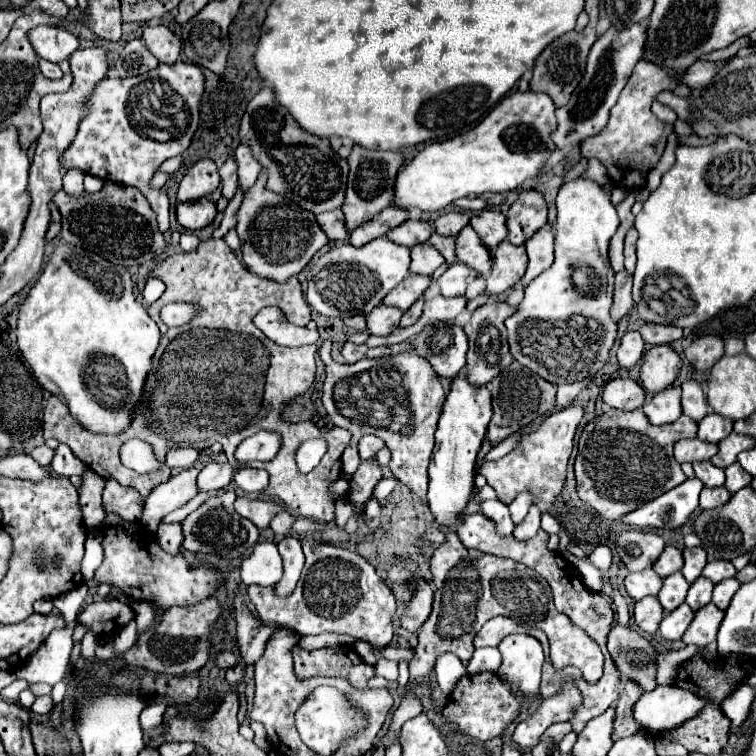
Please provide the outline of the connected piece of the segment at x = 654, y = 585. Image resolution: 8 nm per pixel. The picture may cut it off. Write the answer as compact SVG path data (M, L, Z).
M651 568L633 572L625 578L625 588L633 600L641 600L645 596L657 596L661 586L663 586L661 576L657 576L657 572L653 572Z

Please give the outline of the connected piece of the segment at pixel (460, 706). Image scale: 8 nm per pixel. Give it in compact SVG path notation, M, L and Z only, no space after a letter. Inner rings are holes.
M475 674L465 676L459 680L457 688L451 694L449 704L443 710L443 716L457 724L457 730L473 740L491 740L495 736L501 736L501 732L517 718L521 700L509 690L509 686L497 676L497 674Z

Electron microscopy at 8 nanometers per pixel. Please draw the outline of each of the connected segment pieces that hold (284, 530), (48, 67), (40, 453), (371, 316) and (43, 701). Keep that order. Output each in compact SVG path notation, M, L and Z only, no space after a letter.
M287 511L280 512L271 521L270 527L275 533L288 534L295 521L295 518Z
M39 60L39 68L41 68L41 72L47 76L47 78L51 78L51 80L57 80L57 78L61 78L63 76L63 72L61 72L61 68L57 66L57 64L53 64L53 62L49 62L49 60Z
M39 446L33 452L29 452L29 456L33 456L33 460L37 460L41 466L47 468L49 462L51 462L51 458L53 458L53 450L47 448L47 446Z
M379 304L377 308L373 308L373 312L367 314L367 330L373 336L389 336L393 332L393 328L399 326L401 314L403 312L399 308Z
M47 694L47 696L37 696L35 698L35 702L33 702L33 706L31 706L31 710L35 712L35 714L49 714L49 710L53 708L53 698L51 698L51 694Z

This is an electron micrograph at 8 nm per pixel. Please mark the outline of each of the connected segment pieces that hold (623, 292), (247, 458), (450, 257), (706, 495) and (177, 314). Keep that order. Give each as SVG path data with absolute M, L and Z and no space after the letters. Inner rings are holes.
M627 270L615 274L615 296L613 296L613 308L611 314L615 320L621 320L629 310L633 308L631 300L631 276Z
M261 430L257 434L253 434L251 438L245 438L235 452L235 460L239 464L245 462L265 462L265 460L273 460L273 456L277 456L281 448L281 436L277 432L269 432L269 430Z
M433 234L431 238L429 238L429 244L433 244L439 252L441 252L441 256L445 258L445 264L447 266L451 266L451 264L455 264L457 262L457 256L455 256L455 238L445 238L445 236L439 236L439 234Z
M719 486L719 488L703 488L701 492L701 510L713 510L719 508L723 504L727 504L731 498L731 494Z
M167 304L161 310L161 320L167 326L181 326L191 320L191 304Z

